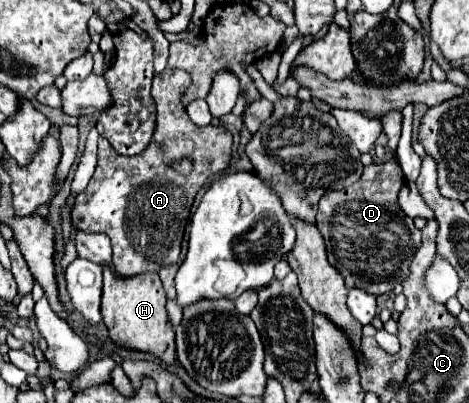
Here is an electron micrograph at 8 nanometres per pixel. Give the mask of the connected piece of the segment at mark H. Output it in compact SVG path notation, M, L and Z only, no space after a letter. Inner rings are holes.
M109 266L103 268L103 298L101 298L101 314L103 322L109 328L109 336L115 344L123 348L133 348L141 352L149 352L161 358L167 364L175 362L175 332L167 320L165 312L165 290L155 272L137 274L137 278L117 276Z

